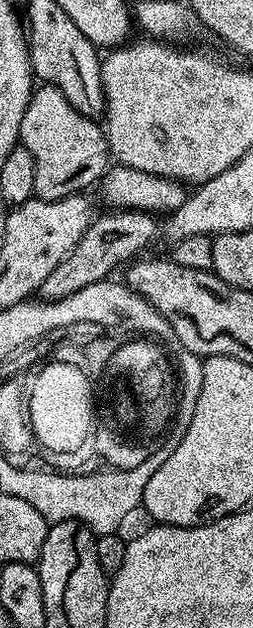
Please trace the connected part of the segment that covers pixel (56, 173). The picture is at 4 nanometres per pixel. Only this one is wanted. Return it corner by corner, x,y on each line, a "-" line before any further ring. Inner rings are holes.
40,83
32,91
29,106
21,118
19,144
32,155
35,163
34,195
38,199
60,200
73,196
103,179
109,167
107,134
95,124
98,123
77,111
69,98
53,85

